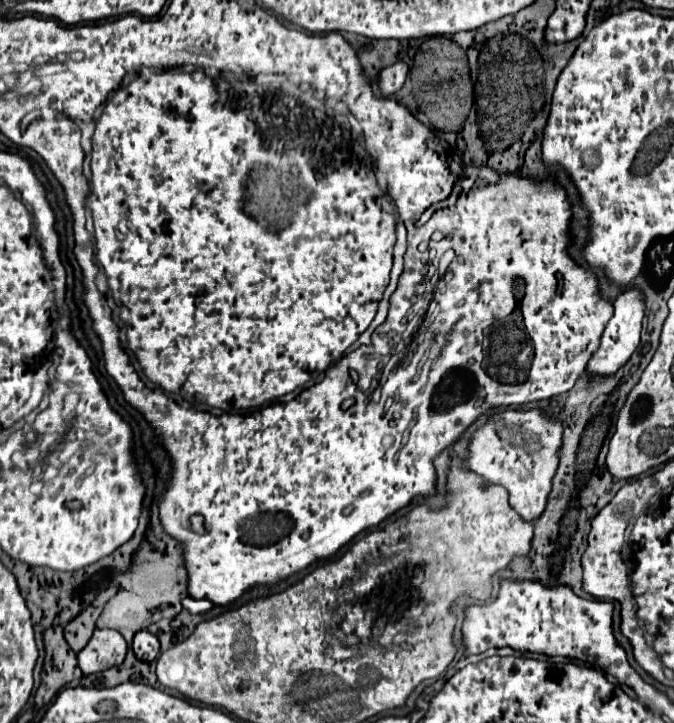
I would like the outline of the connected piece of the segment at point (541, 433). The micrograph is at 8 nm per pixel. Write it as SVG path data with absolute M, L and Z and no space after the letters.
M503 408L493 412L485 426L471 434L465 464L469 470L501 484L509 492L509 504L525 522L535 522L549 500L551 480L559 466L559 450L563 446L563 424L555 416L535 410Z

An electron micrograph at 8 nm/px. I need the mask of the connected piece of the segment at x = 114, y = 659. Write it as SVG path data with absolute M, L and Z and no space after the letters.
M95 630L89 644L77 654L79 668L85 676L119 666L125 660L127 642L117 630Z

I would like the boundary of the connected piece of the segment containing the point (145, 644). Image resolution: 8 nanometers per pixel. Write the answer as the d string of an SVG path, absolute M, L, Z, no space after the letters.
M141 630L133 638L133 652L141 662L153 662L159 656L159 640L149 630Z

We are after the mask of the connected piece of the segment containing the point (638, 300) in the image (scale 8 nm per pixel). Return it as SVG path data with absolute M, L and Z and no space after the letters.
M627 288L615 298L615 314L609 320L609 324L605 326L605 332L601 336L601 344L599 344L597 352L593 354L589 366L587 366L587 370L591 374L609 376L609 374L617 372L631 358L631 354L639 346L643 316L645 316L645 296L643 296L643 292L639 288Z

